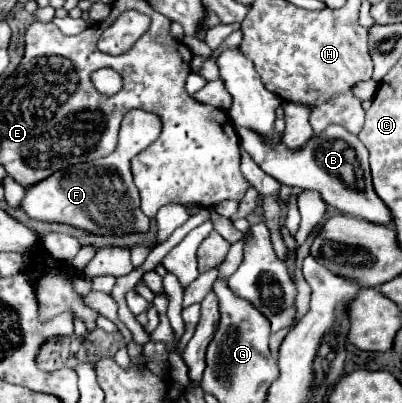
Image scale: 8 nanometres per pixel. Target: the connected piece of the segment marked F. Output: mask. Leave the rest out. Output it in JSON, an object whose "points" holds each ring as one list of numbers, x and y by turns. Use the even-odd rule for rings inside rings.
{"points":[[130,110,122,120,118,146,114,154,102,160,76,164,72,166,72,172,60,170,44,178,44,182,32,184,32,188,26,188,26,196,22,200,24,212,36,220,64,222,94,234,146,232,150,220,140,210,140,196,138,188,132,182,130,160,146,146,150,146,152,140,158,138,160,130,162,124,156,118,156,114,150,114,146,110]]}

